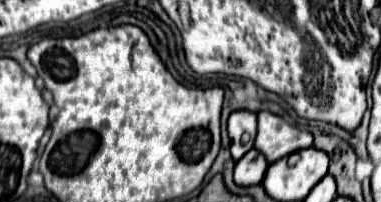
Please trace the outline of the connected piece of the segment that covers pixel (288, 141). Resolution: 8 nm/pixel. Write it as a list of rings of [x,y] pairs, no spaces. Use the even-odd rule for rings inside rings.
[[[263,110],[257,114],[257,118],[259,118],[259,130],[255,138],[255,148],[261,154],[265,154],[269,162],[275,162],[297,150],[313,146],[311,132],[291,126],[281,116]]]

